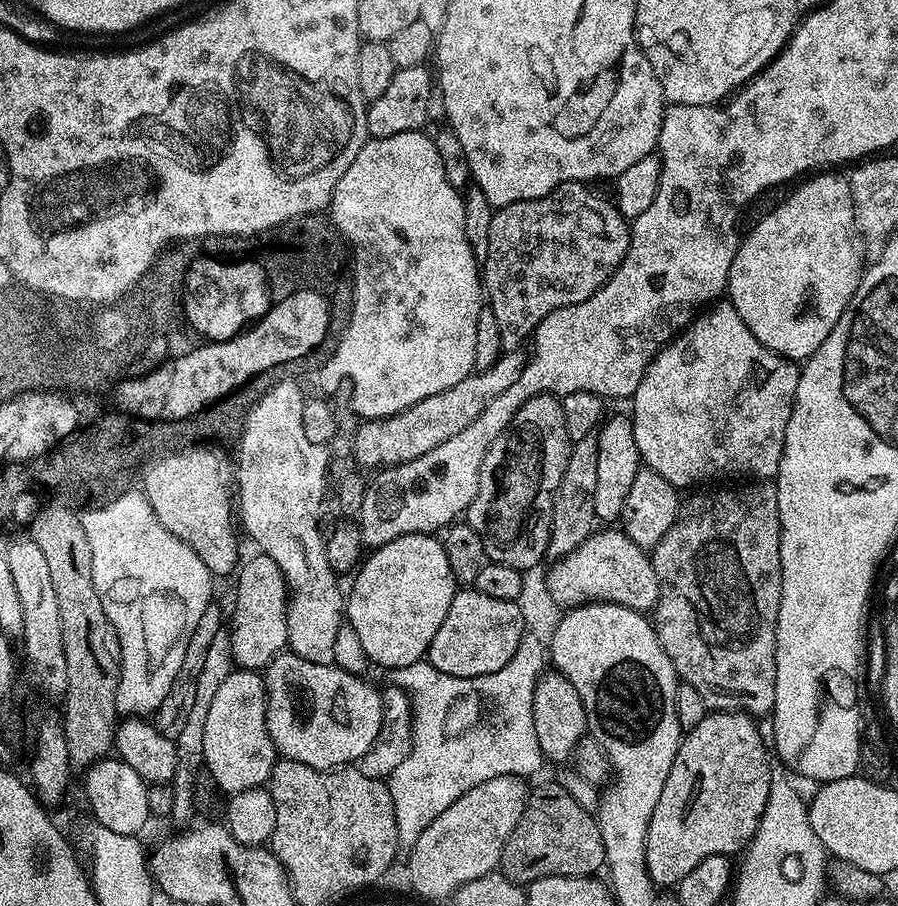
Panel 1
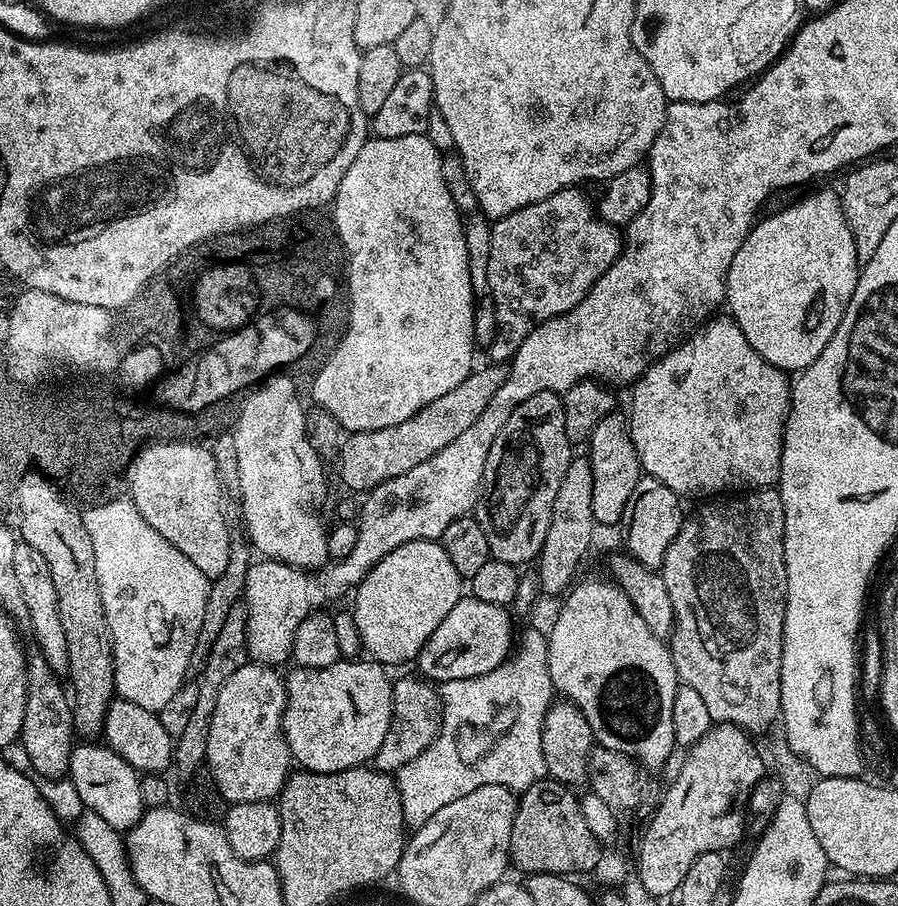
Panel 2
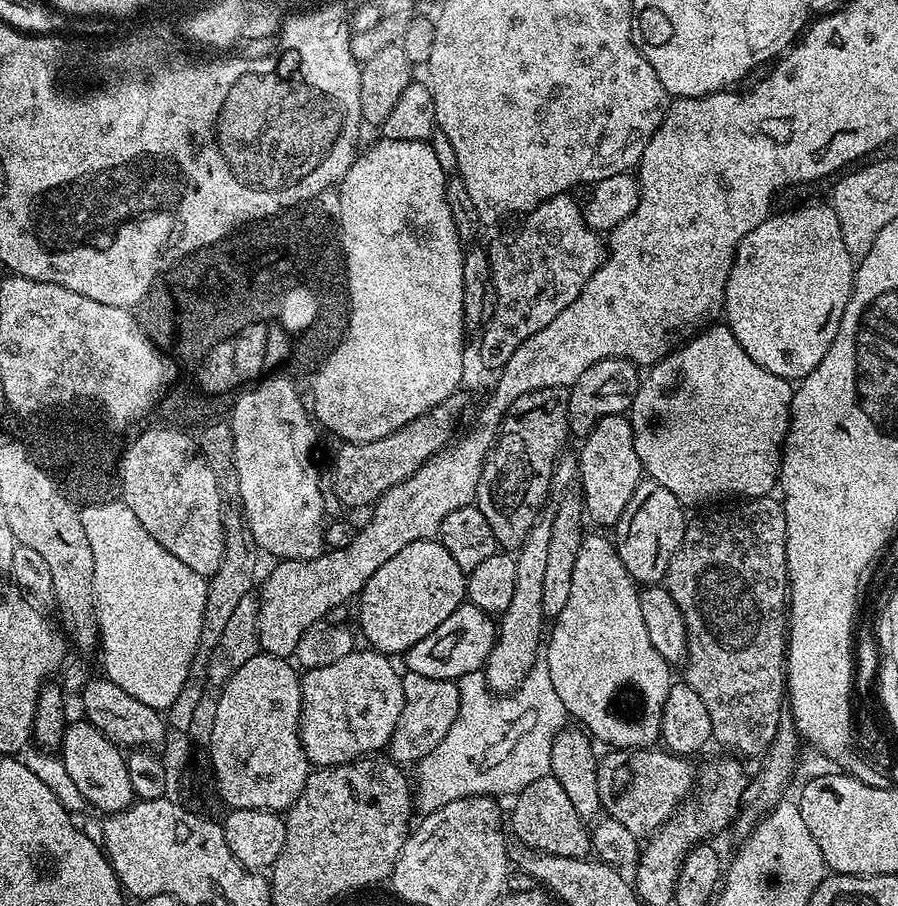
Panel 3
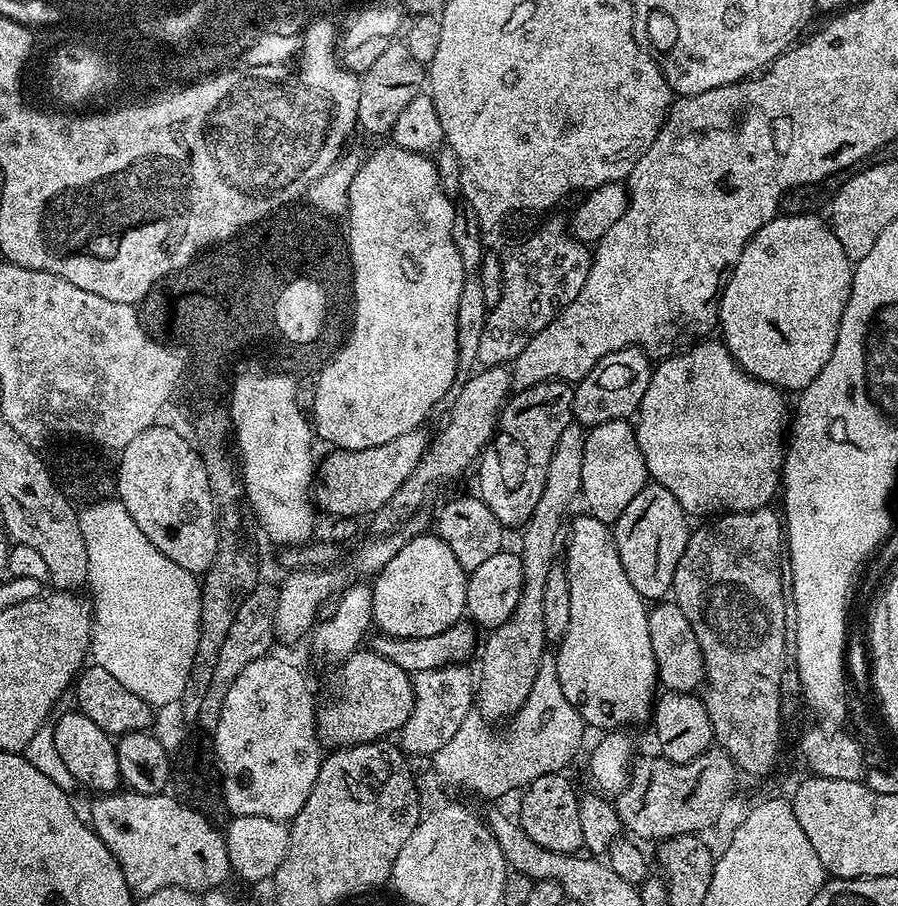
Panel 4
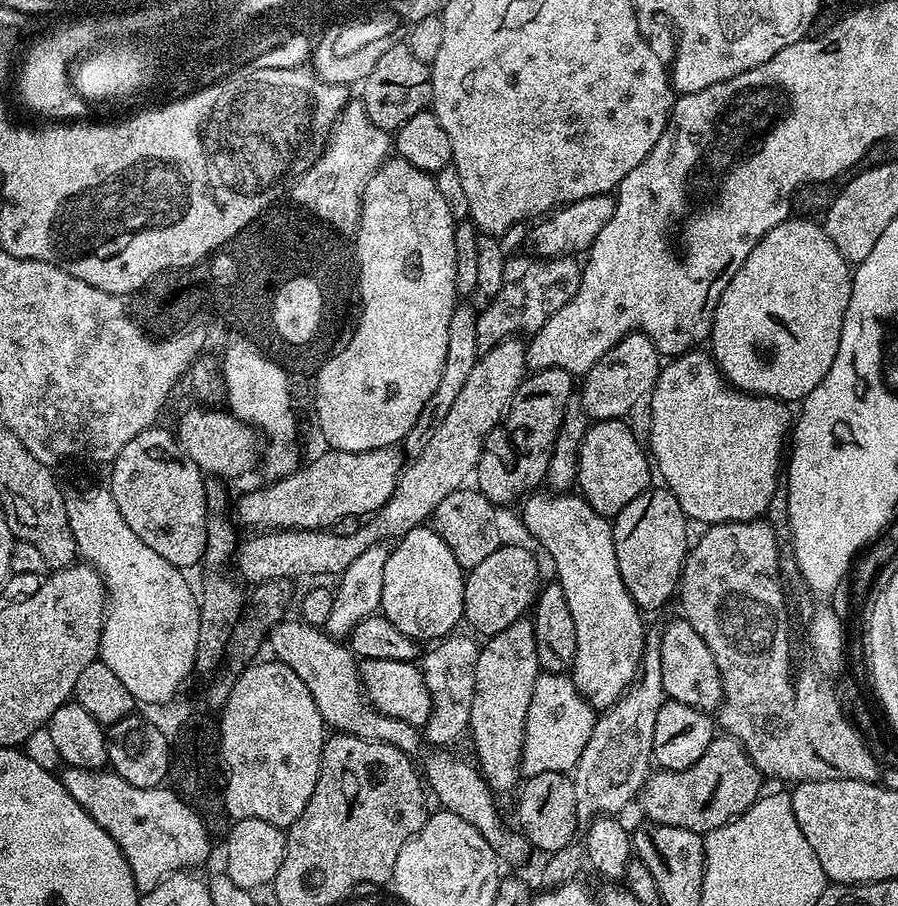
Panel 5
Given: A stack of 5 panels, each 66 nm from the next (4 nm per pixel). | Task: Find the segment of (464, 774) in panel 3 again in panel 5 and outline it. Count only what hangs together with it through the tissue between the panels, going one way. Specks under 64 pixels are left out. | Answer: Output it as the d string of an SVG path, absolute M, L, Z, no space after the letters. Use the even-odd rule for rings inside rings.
M541 671L530 698L530 710L526 714L521 773L525 777L547 772L571 773L594 730L597 717L597 713L576 691L576 685L567 675Z

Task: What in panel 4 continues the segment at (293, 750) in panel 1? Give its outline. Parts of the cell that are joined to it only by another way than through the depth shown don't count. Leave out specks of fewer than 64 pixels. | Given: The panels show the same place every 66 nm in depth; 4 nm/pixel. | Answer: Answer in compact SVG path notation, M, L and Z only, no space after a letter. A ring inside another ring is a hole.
M371 650L351 652L339 665L328 693L318 704L316 730L321 745L329 749L349 748L351 744L370 744L399 733L414 710L412 677L402 666L394 666Z

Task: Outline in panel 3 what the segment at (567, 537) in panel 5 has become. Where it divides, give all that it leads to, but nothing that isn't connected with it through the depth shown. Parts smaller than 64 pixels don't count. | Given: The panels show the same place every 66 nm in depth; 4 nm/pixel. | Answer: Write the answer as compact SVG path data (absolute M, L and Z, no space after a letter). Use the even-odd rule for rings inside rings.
M585 535L574 562L574 579L570 581L570 598L562 614L554 618L546 636L546 655L550 682L562 698L562 706L573 721L579 722L597 741L617 748L651 749L661 739L663 706L674 683L673 669L654 650L646 622L642 622L640 594L626 566L616 553L616 545L604 536Z

